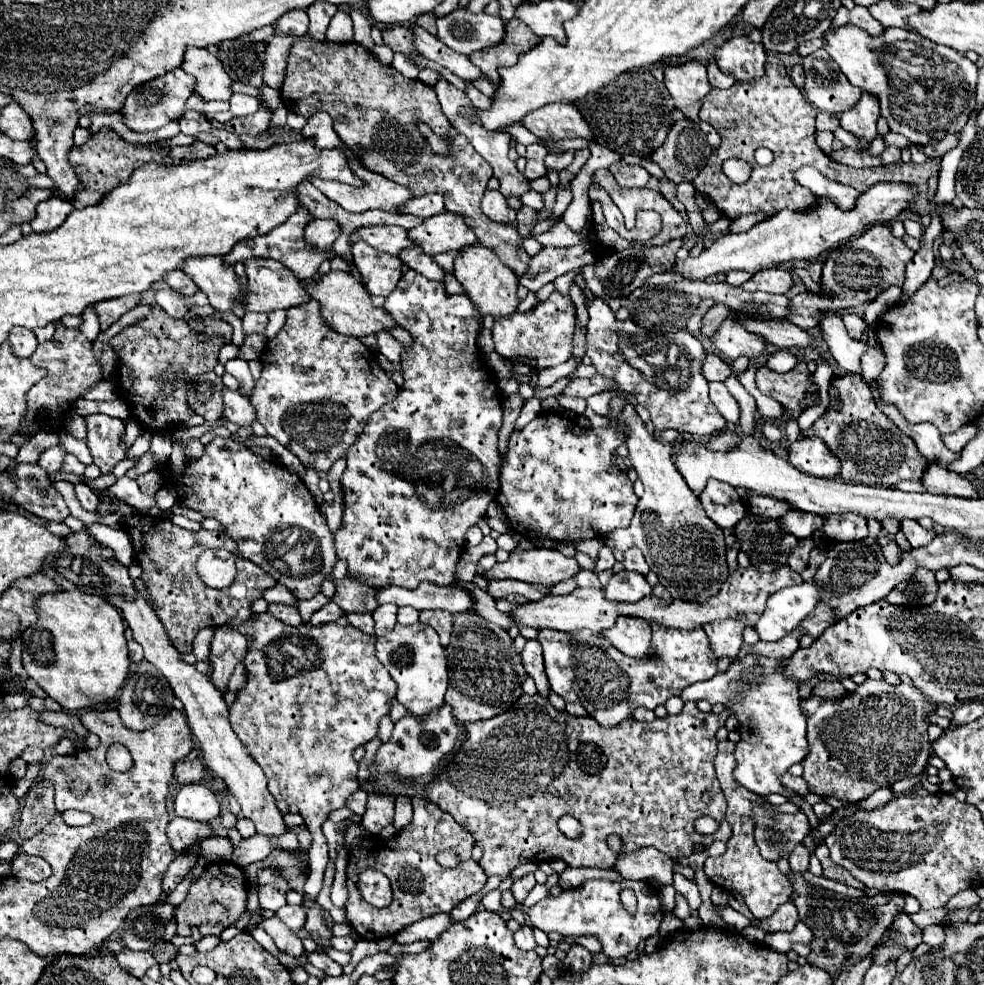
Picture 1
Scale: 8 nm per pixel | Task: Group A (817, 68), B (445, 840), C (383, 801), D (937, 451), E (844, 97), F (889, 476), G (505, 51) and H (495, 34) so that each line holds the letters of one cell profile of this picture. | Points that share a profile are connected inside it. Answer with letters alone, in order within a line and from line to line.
A E
B
C
D
F
G
H

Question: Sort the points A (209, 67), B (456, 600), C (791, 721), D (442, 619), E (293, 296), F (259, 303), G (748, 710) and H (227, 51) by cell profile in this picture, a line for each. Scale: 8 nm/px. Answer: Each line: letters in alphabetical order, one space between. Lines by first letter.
A
B
C G
D
E F
H

